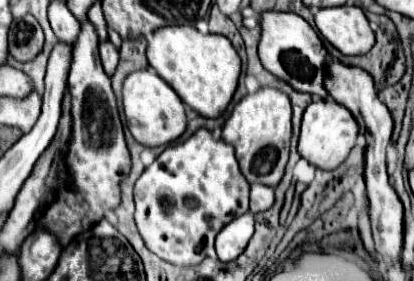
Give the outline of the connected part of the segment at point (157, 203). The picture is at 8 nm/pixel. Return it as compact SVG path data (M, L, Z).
M197 129L187 141L169 145L135 183L135 223L149 251L173 265L201 263L215 243L217 233L235 217L249 211L249 183L235 159L233 145L213 139L211 131Z

